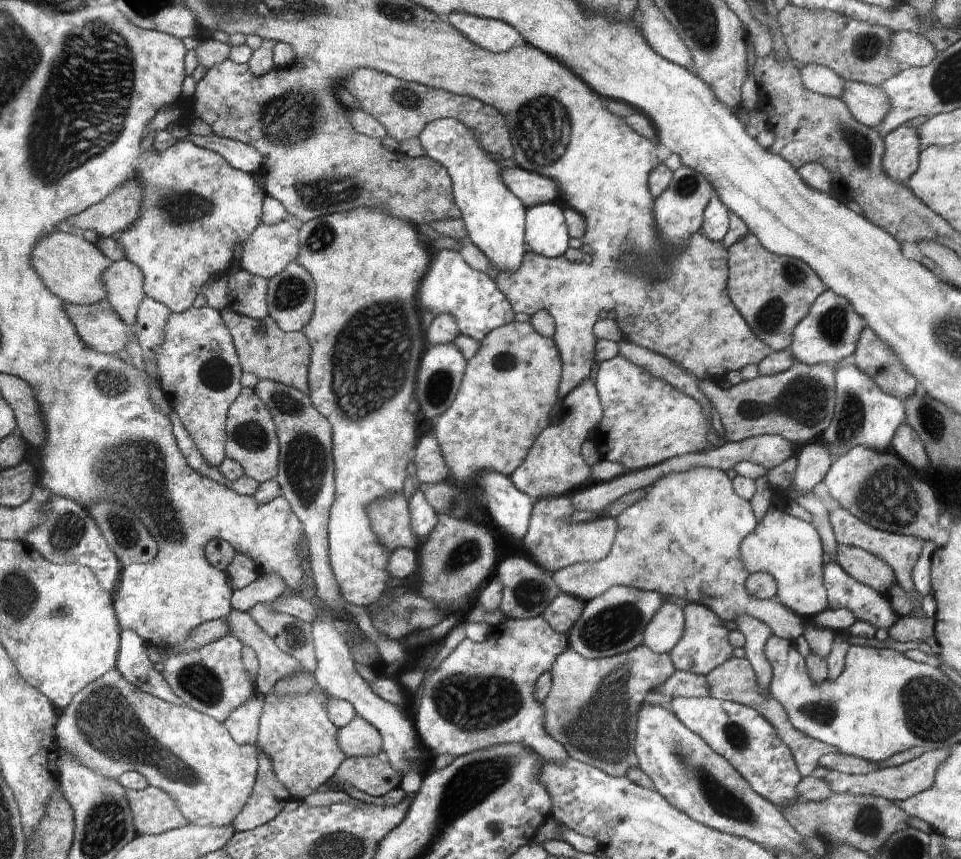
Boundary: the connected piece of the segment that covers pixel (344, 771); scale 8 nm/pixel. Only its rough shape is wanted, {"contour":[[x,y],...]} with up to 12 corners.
{"contour":[[386,751],[346,757],[328,780],[370,796],[399,788]]}

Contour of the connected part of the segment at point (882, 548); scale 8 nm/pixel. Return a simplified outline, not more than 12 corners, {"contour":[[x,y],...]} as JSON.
{"contour":[[842,507],[829,511],[838,544],[871,552],[914,590],[924,539],[874,528]]}

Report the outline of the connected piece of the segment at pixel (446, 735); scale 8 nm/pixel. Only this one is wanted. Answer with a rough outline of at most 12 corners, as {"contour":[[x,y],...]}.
{"contour":[[542,615],[466,637],[425,680],[432,756],[504,743],[562,765],[535,682],[568,648]]}

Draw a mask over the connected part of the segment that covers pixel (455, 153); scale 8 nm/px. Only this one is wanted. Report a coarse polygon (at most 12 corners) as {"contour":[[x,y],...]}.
{"contour":[[455,118],[418,135],[450,175],[468,241],[493,272],[528,250],[525,206]]}

